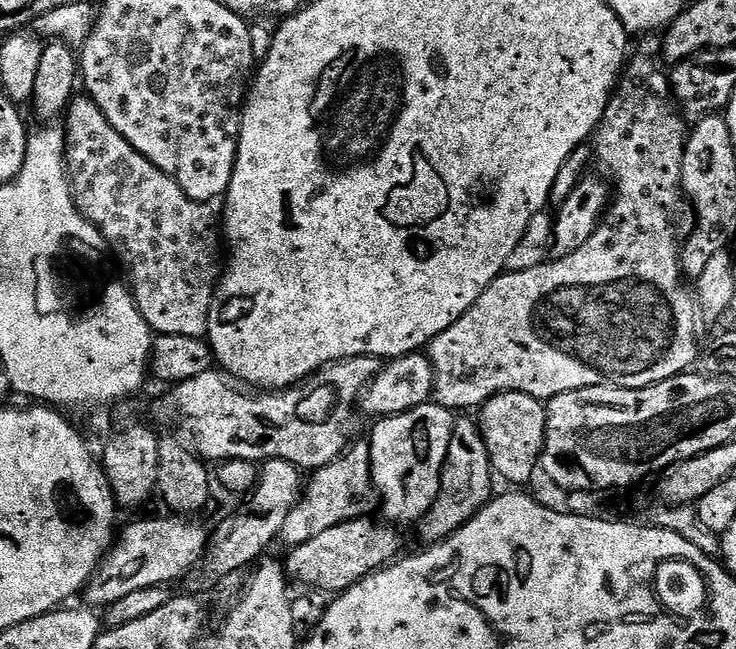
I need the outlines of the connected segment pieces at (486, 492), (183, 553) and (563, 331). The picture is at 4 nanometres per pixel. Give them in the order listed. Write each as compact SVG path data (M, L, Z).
M471 415L461 416L464 417L461 420L459 417L452 426L450 446L446 450L446 462L440 475L438 498L434 506L430 506L427 514L418 521L420 536L425 540L423 543L428 546L439 544L448 536L453 536L463 524L475 518L494 496L492 463L480 434L479 423L473 417L472 420L468 417Z
M168 518L172 520L140 520L132 524L108 549L100 567L88 582L86 589L87 607L93 610L106 610L114 602L135 594L137 590L172 586L175 580L183 581L188 573L193 571L203 561L205 552L208 551L210 539L209 529L204 529L200 524L187 524L184 518Z
M633 55L627 61L622 75L609 100L604 117L600 119L600 126L594 133L596 152L594 148L594 168L601 177L610 185L614 195L610 200L610 207L603 217L599 228L574 254L549 259L543 264L534 266L534 270L521 272L505 271L497 276L496 281L442 334L432 339L426 349L426 356L431 361L433 370L433 386L435 403L449 410L479 409L491 396L499 392L521 392L530 394L535 400L547 402L553 400L558 394L566 394L570 390L583 388L649 388L663 380L687 373L688 368L697 363L698 348L696 352L696 320L698 324L698 305L693 289L682 279L680 269L680 252L683 250L684 241L697 226L697 209L692 208L689 197L680 188L680 175L682 174L682 158L684 157L684 142L686 139L686 120L681 109L674 103L670 95L669 73L660 69L648 56Z

